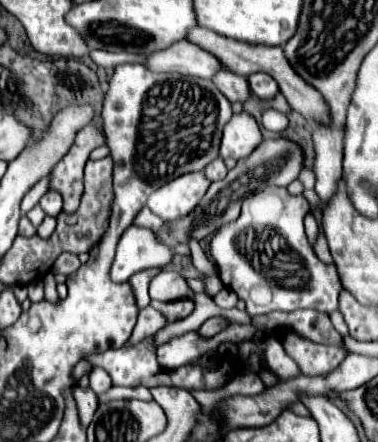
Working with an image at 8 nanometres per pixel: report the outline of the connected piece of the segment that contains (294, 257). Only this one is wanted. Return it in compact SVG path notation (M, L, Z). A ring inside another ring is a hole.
M266 186L262 192L246 198L240 216L212 236L210 256L218 268L218 276L226 288L234 290L246 302L246 312L252 318L274 310L314 308L326 314L338 310L342 284L336 266L318 260L304 234L304 214L308 210L310 204L304 196L292 196L286 188ZM264 288L270 294L256 294Z

